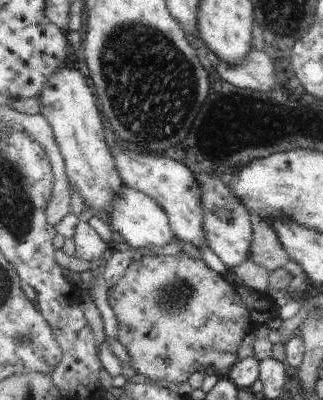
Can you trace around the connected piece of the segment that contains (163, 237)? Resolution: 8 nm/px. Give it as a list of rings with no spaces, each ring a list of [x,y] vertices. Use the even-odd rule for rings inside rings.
[[[122,184],[120,196],[116,198],[114,210],[110,210],[107,219],[109,219],[107,223],[112,231],[120,236],[128,246],[136,249],[156,250],[156,248],[164,248],[176,237],[170,228],[170,219],[165,208],[162,208],[162,205],[158,204],[154,197],[132,188],[128,184]]]

